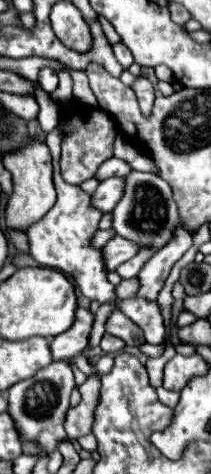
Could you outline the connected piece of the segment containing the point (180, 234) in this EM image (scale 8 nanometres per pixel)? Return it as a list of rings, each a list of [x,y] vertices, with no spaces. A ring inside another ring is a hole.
[[[177,229],[173,239],[163,249],[159,249],[137,273],[137,279],[139,279],[137,297],[155,301],[159,291],[163,289],[163,283],[165,283],[171,267],[185,255],[185,251],[191,245],[193,245],[191,235],[185,229]]]

